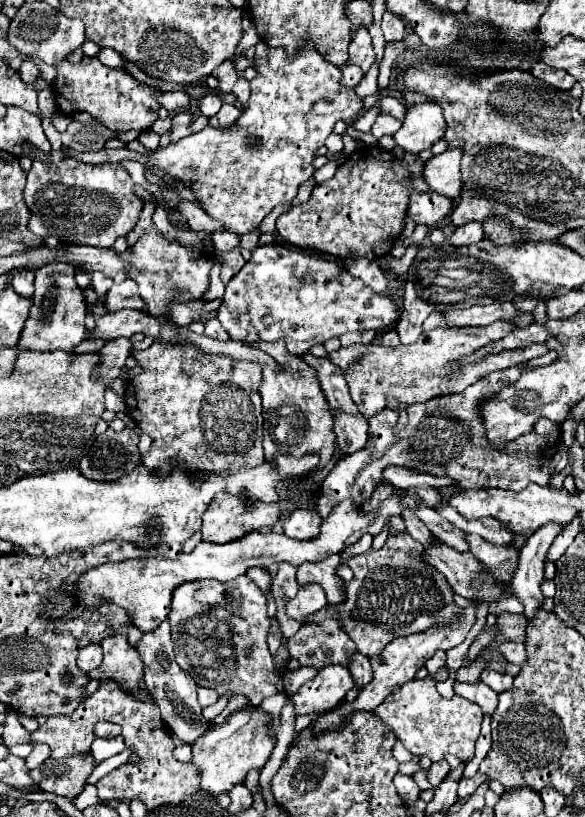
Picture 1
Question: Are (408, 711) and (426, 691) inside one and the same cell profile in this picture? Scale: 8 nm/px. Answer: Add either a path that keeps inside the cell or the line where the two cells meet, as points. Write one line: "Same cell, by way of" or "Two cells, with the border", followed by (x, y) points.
Same cell, by way of (418, 702)

